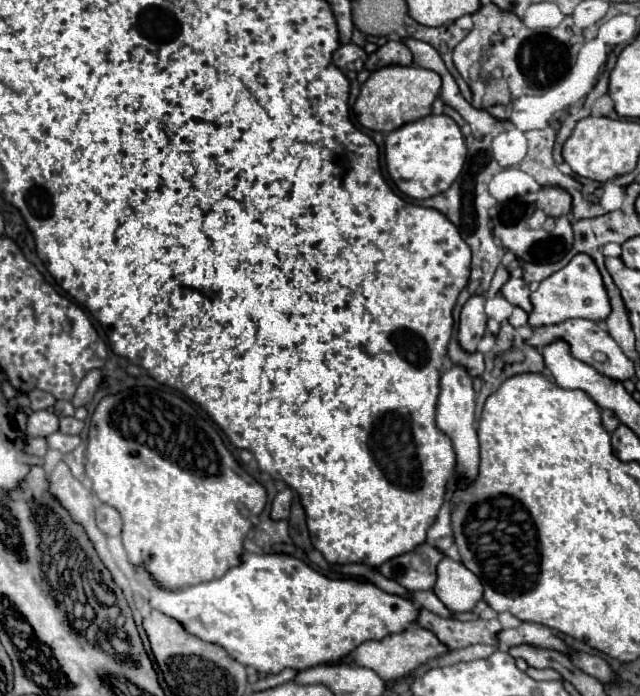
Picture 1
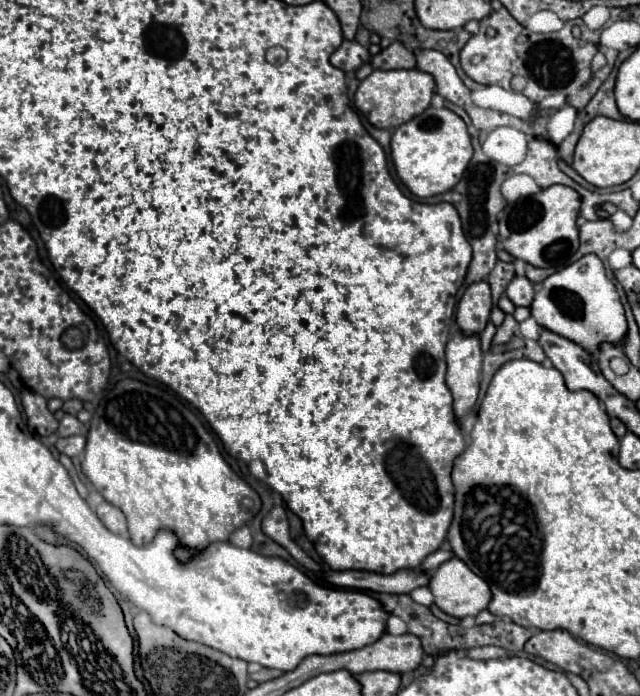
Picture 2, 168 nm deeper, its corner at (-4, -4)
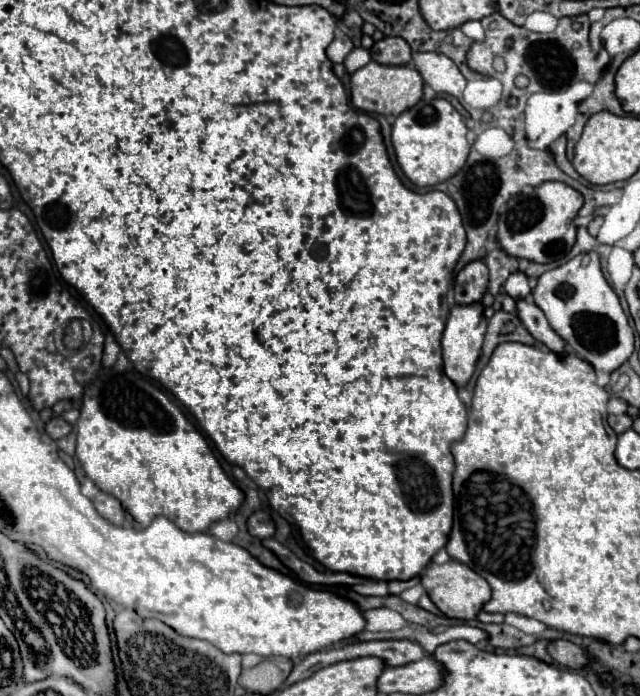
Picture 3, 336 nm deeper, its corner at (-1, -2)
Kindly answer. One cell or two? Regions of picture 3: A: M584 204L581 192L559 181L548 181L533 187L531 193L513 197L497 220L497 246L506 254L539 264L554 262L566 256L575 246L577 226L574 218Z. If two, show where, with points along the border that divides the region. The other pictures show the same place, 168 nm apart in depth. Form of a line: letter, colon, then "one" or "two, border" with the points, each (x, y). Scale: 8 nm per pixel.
A: one

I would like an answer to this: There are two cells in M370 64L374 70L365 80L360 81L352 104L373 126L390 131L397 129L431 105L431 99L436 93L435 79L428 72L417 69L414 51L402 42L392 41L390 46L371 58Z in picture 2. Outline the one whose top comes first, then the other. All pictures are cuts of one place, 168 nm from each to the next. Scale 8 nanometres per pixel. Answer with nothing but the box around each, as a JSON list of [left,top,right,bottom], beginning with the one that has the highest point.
[[370,41,416,70],[352,67,436,131]]

